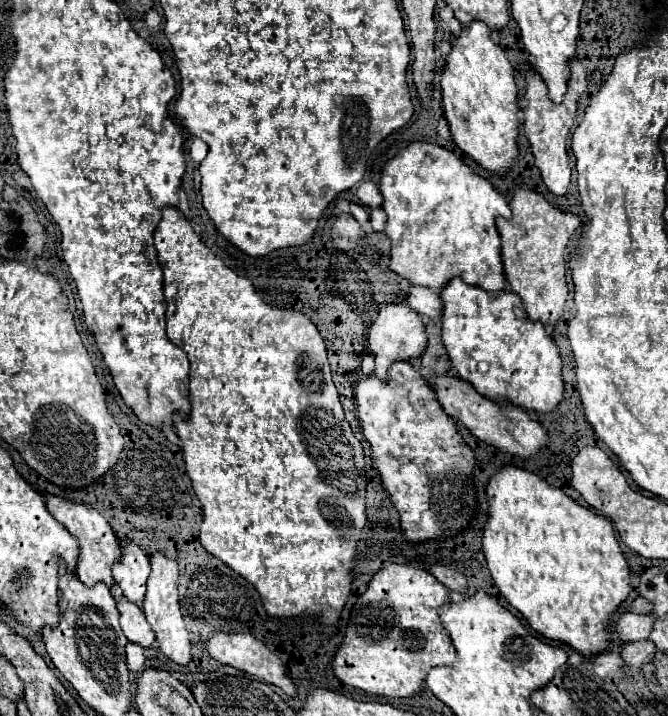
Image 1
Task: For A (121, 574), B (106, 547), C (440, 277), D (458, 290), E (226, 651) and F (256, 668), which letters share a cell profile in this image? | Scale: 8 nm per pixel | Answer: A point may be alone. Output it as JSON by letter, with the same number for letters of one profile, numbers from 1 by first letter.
{"A":1,"B":2,"C":3,"D":4,"E":5,"F":5}

